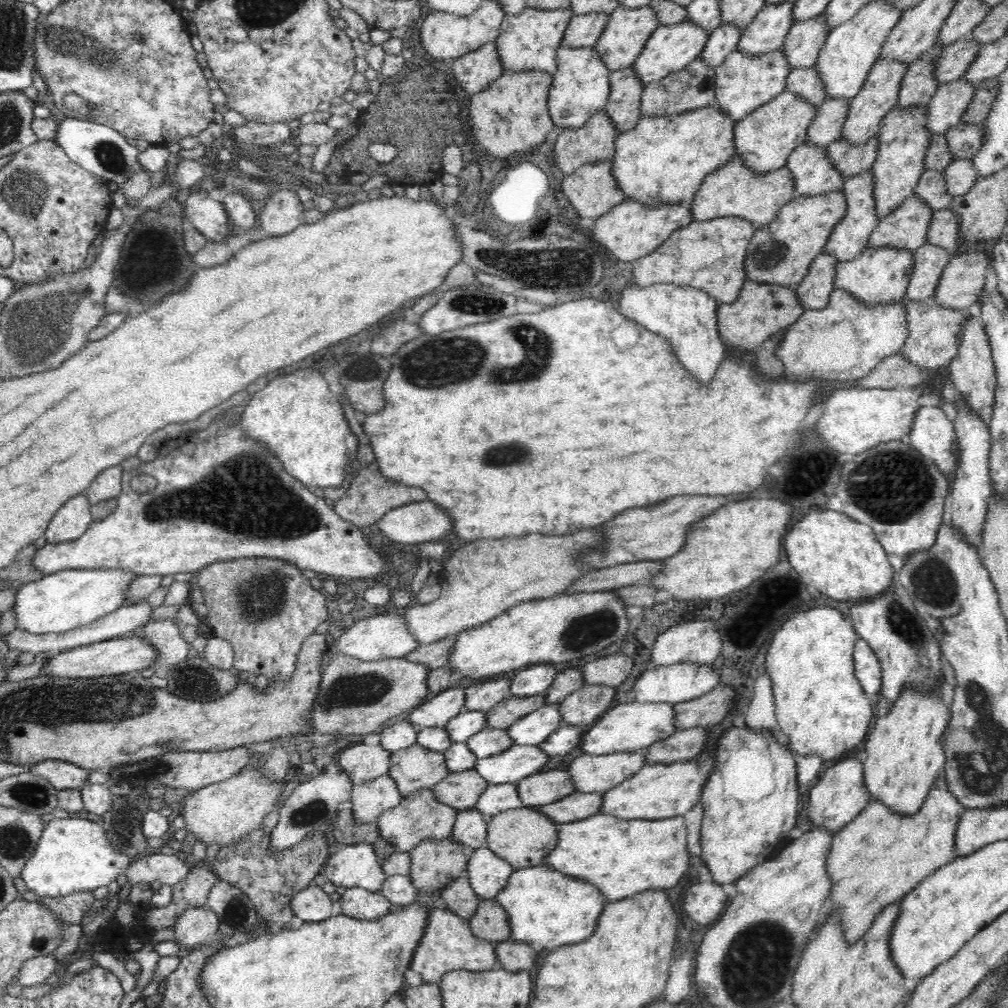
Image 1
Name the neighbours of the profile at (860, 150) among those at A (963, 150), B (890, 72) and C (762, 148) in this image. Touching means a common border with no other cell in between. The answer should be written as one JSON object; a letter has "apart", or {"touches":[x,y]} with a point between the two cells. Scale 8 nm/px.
{"A":"apart","B":{"touches":[857,143]},"C":"apart"}

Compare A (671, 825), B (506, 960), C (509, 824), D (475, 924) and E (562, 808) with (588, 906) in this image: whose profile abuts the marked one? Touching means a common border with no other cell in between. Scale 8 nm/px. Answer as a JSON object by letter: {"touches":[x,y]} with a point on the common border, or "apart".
{"A":{"touches":[580,878]},"B":{"touches":[519,941]},"C":{"touches":[528,866]},"D":{"touches":[506,914]},"E":"apart"}

